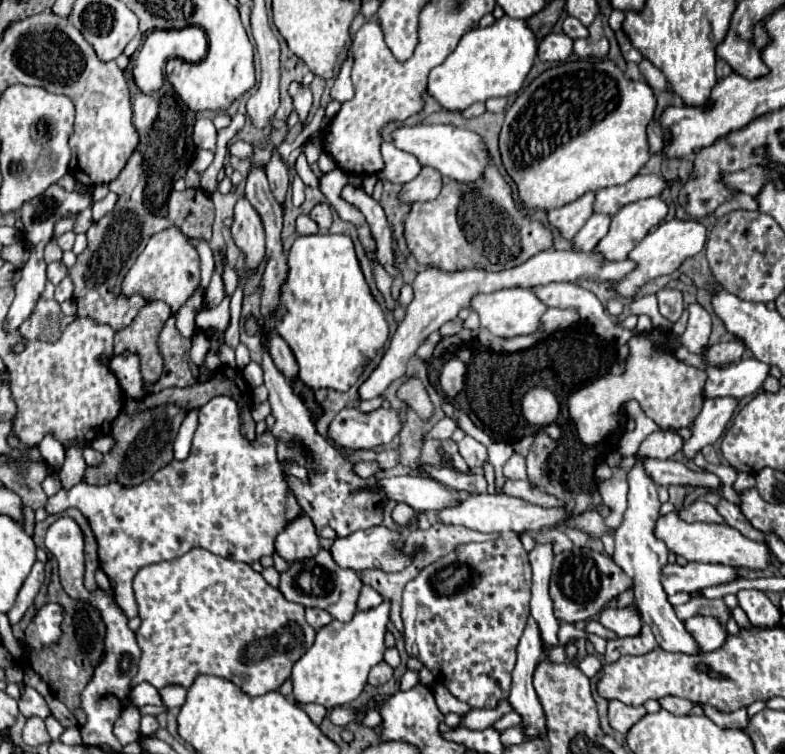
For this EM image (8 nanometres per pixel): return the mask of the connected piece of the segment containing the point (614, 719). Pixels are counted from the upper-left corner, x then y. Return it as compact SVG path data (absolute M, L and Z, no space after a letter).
M611 701L609 703L609 725L627 735L627 731L645 715L645 707L627 707L621 701Z

